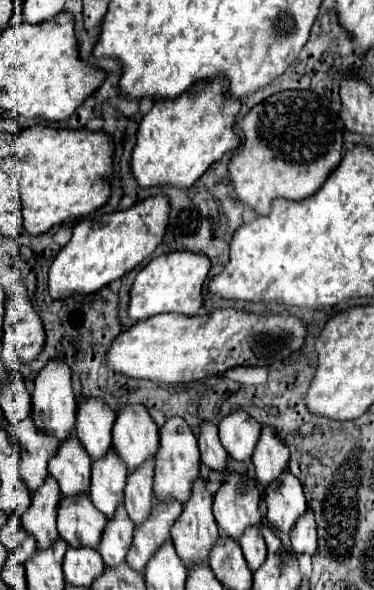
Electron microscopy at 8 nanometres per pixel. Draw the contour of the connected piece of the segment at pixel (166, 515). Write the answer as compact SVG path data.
M154 504L150 518L134 528L134 540L128 550L126 562L134 572L146 574L150 558L170 540L170 528L178 520L182 508L178 504Z

